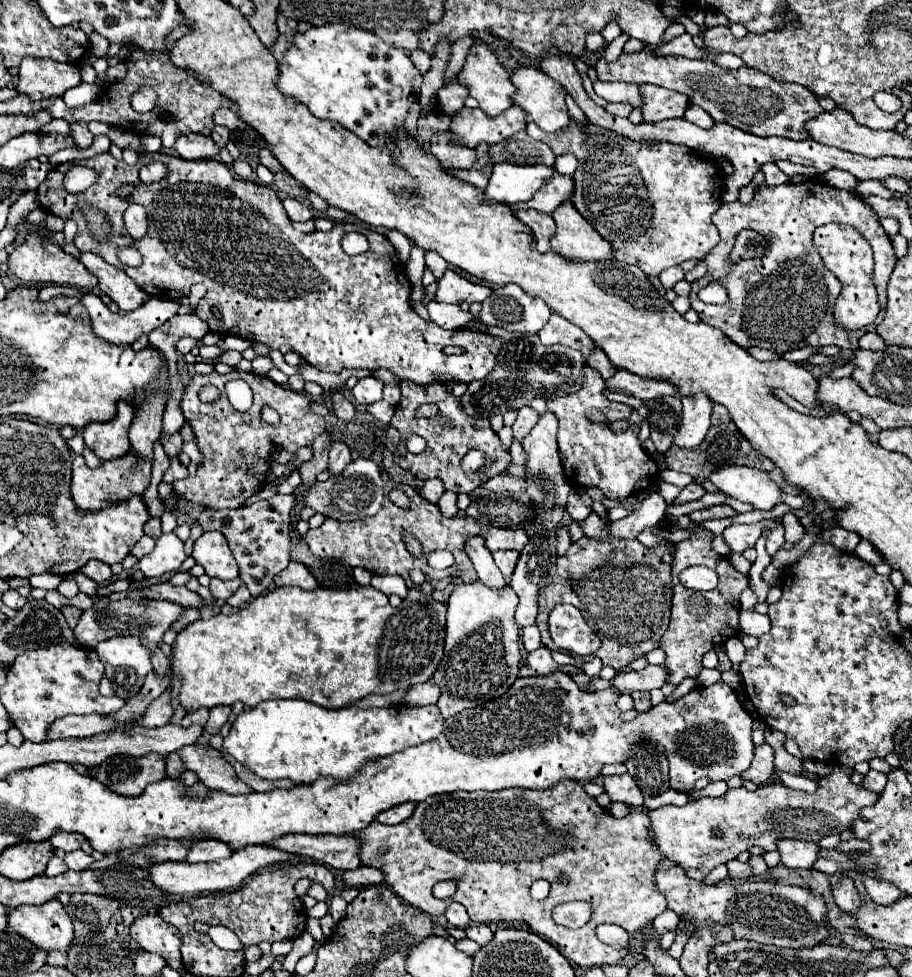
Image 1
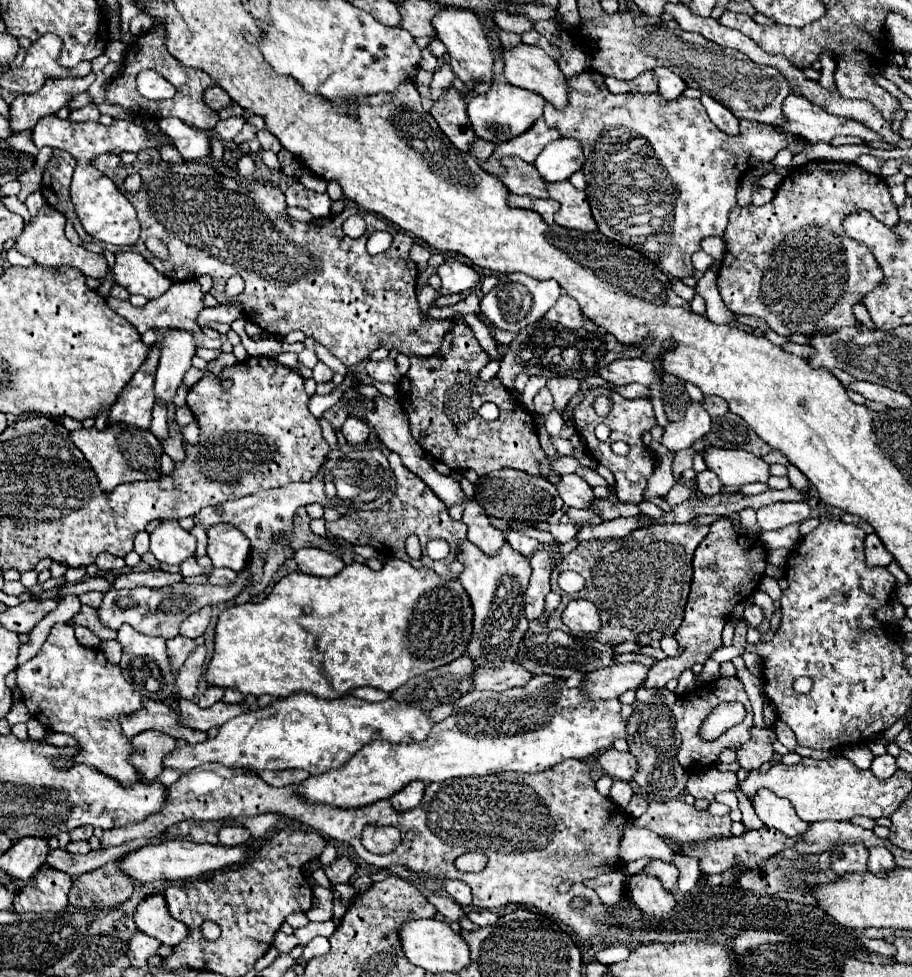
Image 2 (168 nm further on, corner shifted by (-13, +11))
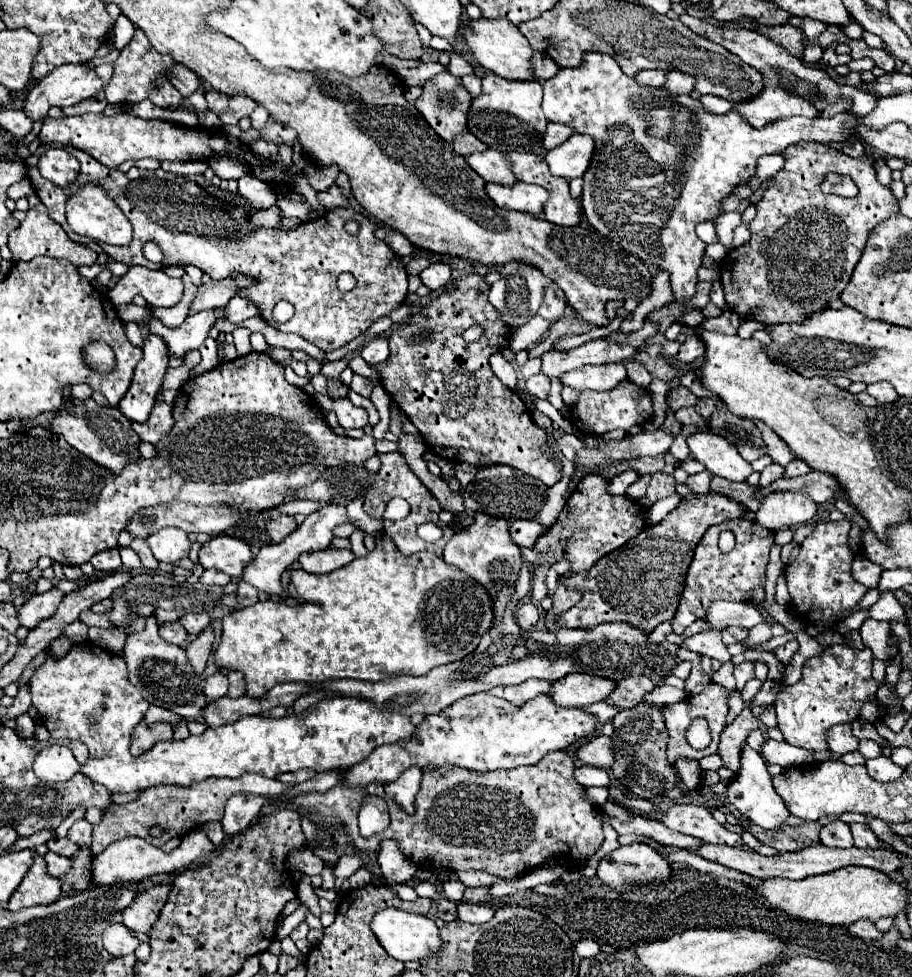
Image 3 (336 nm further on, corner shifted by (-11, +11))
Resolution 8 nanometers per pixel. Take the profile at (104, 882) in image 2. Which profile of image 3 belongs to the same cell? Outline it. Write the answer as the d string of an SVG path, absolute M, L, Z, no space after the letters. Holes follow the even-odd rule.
M80 848L72 856L72 868L64 876L60 876L62 894L68 896L74 892L82 892L86 888L92 888L92 884L90 884L90 860L92 860L90 848Z

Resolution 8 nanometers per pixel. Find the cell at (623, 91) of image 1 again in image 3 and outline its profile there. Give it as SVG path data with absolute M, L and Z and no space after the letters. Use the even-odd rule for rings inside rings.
M670 70L666 76L666 88L672 94L690 94L694 90L694 76L680 72L680 70Z

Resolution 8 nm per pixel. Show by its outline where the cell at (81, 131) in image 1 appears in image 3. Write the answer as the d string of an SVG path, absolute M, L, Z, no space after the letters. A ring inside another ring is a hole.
M100 92L98 96L94 96L94 98L90 98L90 100L84 100L84 102L76 104L76 106L64 108L62 112L64 112L64 114L86 114L86 112L104 112L104 108L106 108L106 106L108 106L108 102L106 102L104 94Z

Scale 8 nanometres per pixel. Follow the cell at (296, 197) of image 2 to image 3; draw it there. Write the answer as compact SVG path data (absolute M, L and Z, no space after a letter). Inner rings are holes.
M333 184L326 192L318 192L318 200L322 206L332 208L332 206L342 206L346 208L349 203L349 197L344 196L339 187Z

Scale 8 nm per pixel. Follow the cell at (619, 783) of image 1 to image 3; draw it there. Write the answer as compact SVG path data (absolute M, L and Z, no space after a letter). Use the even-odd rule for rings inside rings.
M596 736L584 746L576 750L576 758L586 764L586 766L596 766L596 768L610 768L614 762L614 752L612 752L612 740L608 736Z

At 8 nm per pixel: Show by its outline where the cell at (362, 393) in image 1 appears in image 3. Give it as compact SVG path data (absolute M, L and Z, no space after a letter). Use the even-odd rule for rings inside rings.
M374 338L370 342L364 344L360 356L368 362L368 364L378 364L384 362L388 358L388 340L386 338Z

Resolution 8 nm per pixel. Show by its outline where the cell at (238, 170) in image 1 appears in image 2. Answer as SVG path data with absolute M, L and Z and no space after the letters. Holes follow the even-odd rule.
M242 156L240 160L238 160L238 174L240 176L250 176L252 172L256 170L256 162L254 162L254 158L252 156Z

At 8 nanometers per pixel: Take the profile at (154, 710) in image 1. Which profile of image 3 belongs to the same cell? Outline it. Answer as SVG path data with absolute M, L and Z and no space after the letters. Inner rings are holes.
M208 624L208 626L204 628L204 632L198 634L198 638L186 648L188 660L190 660L190 664L196 668L198 674L202 674L204 668L206 668L206 662L208 662L210 652L212 652L212 644L214 644L214 630L212 630L212 626Z

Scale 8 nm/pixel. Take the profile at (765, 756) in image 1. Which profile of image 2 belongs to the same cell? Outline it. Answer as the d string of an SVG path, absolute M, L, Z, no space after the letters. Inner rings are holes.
M752 728L752 740L740 748L738 754L738 764L746 770L756 770L764 762L772 762L774 758L774 748L772 742L776 740L774 730L764 730L764 728Z

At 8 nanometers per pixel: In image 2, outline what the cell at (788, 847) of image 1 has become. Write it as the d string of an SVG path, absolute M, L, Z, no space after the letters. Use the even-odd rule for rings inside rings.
M768 790L758 792L756 800L752 800L752 806L754 806L758 818L768 828L776 828L788 838L796 838L796 836L806 834L806 830L810 826L808 822L800 820L796 816L796 812L792 812L792 804L788 804L788 800L778 798L776 794L772 794Z

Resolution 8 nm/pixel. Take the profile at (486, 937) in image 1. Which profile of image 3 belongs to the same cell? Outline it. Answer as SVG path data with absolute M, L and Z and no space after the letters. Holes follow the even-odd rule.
M458 902L456 906L458 920L472 922L472 924L484 924L494 916L494 910L486 904L472 904L472 902Z

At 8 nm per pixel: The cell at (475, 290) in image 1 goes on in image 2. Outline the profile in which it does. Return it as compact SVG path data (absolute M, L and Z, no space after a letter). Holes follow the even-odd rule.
M448 258L438 268L438 276L442 280L442 286L440 286L442 294L466 292L466 290L474 288L480 282L480 278L482 278L472 266L460 262L458 258Z

